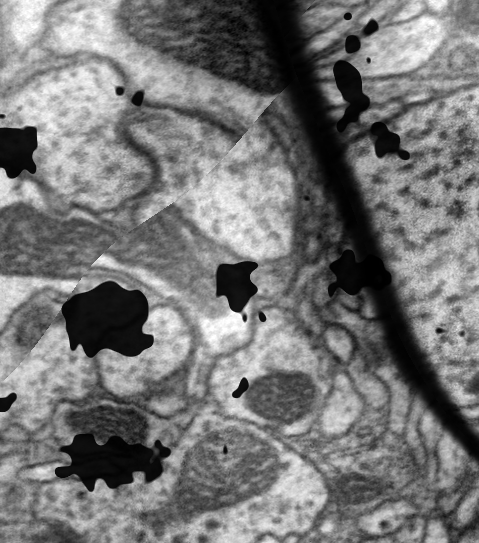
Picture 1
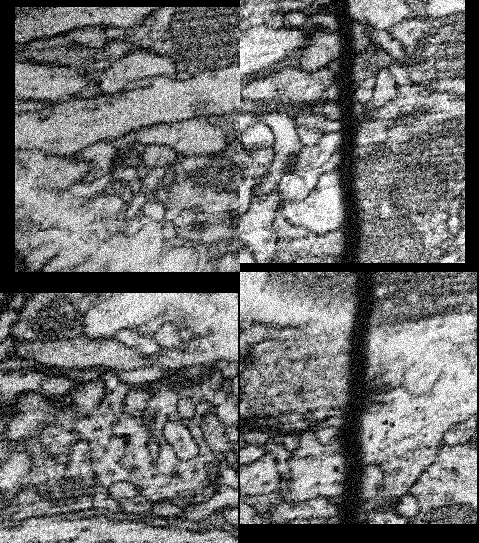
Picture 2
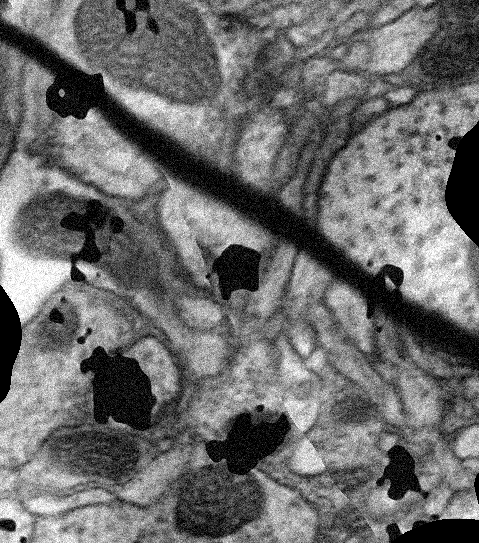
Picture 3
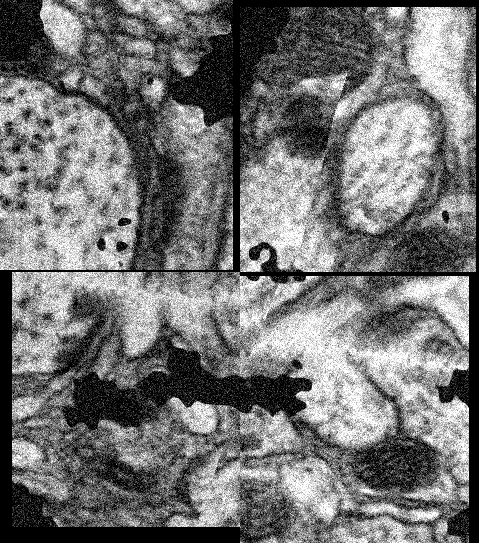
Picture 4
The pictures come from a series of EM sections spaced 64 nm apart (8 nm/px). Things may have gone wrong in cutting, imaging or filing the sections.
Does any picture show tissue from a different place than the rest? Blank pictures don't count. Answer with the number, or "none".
2

